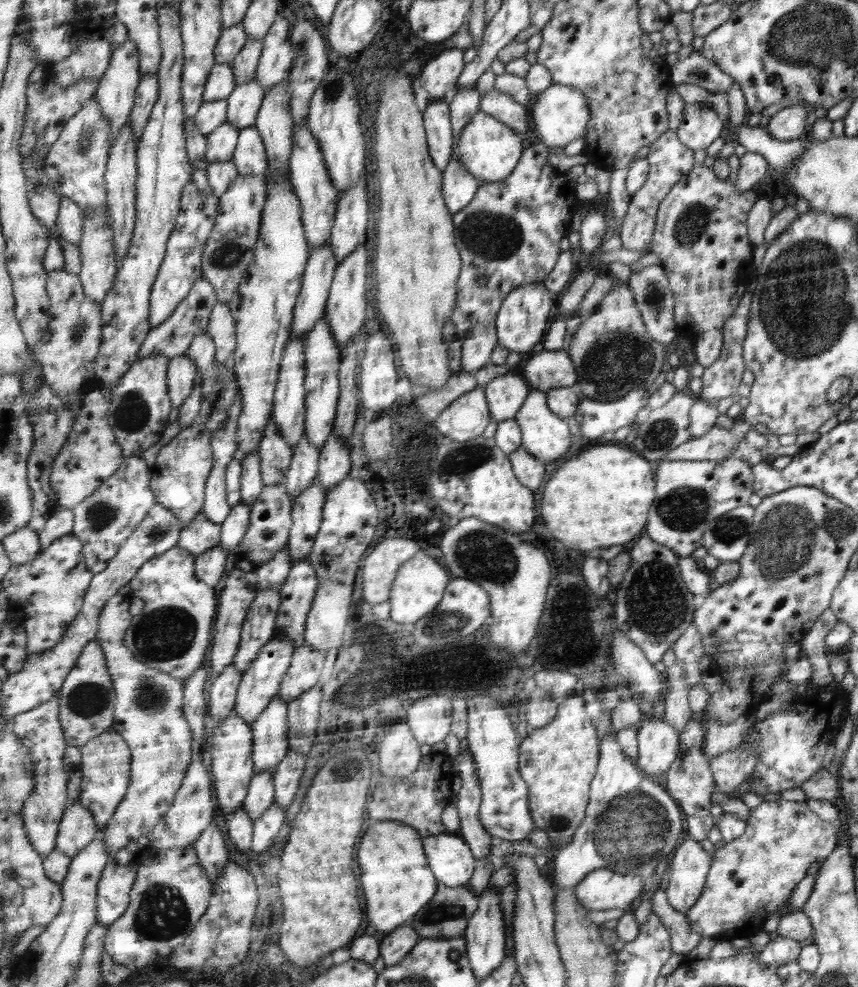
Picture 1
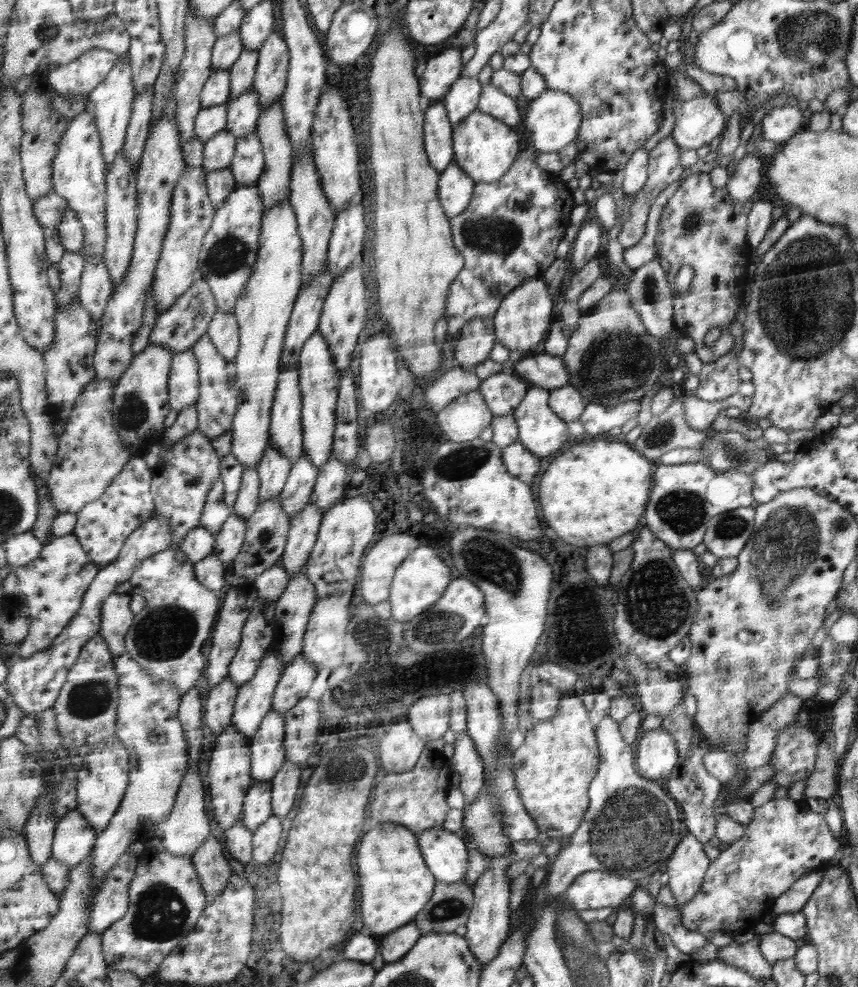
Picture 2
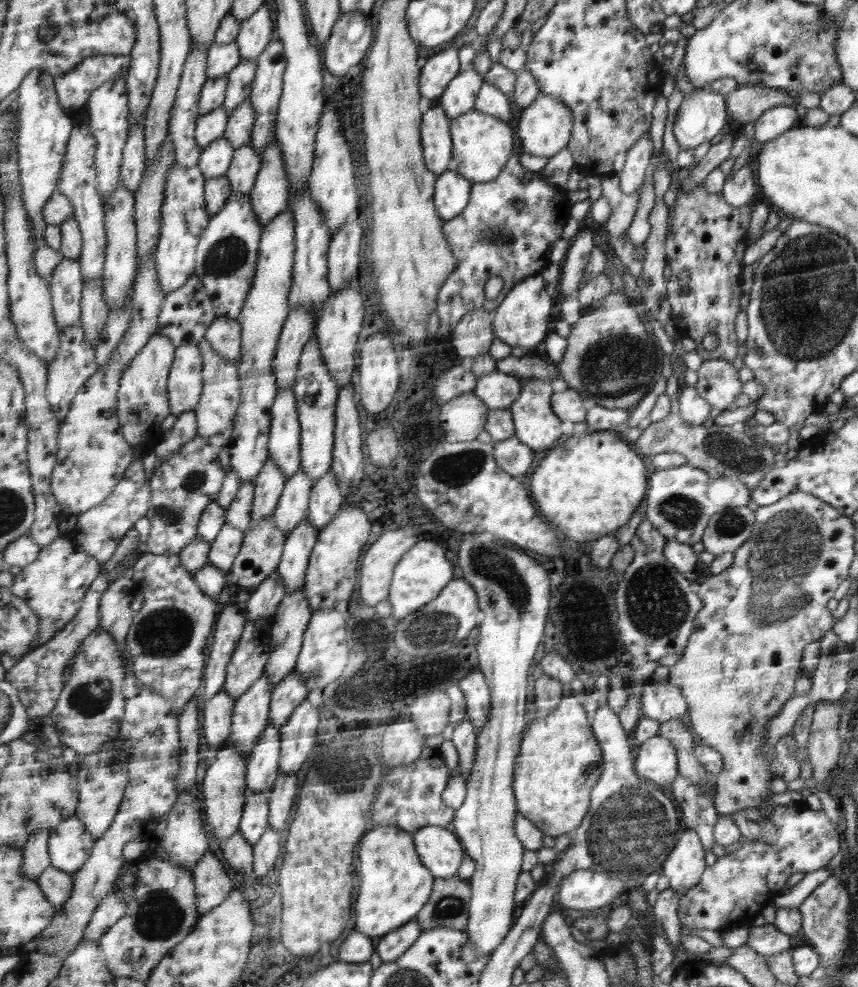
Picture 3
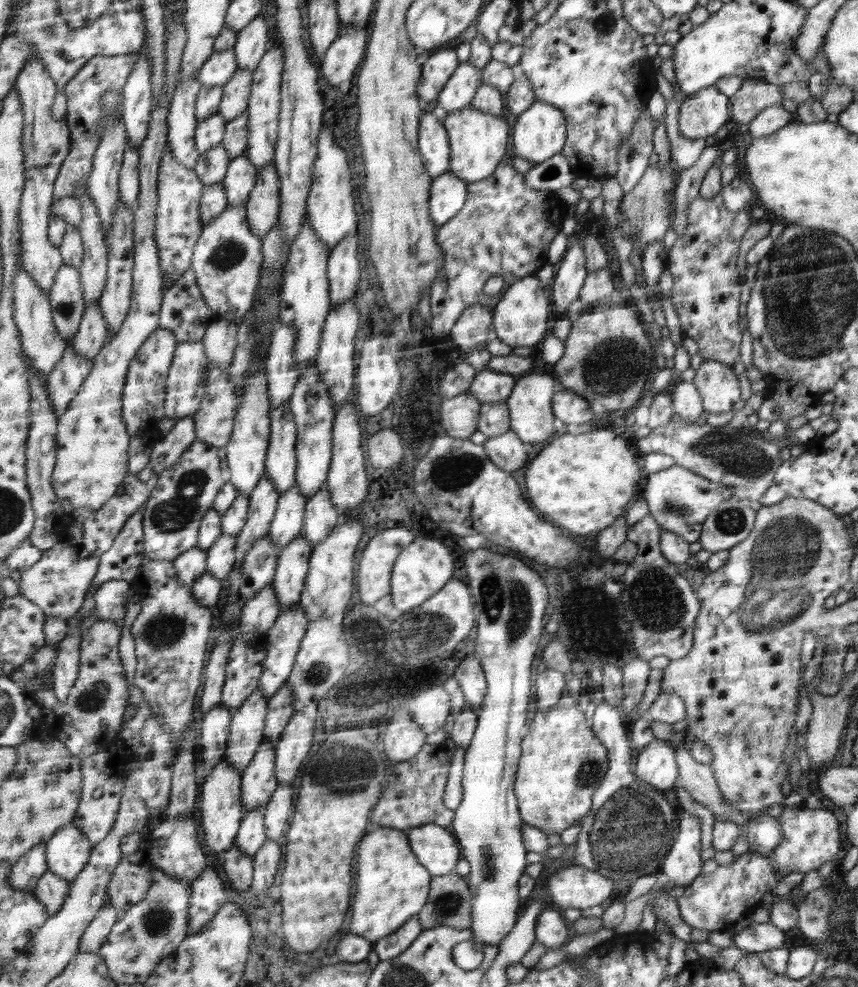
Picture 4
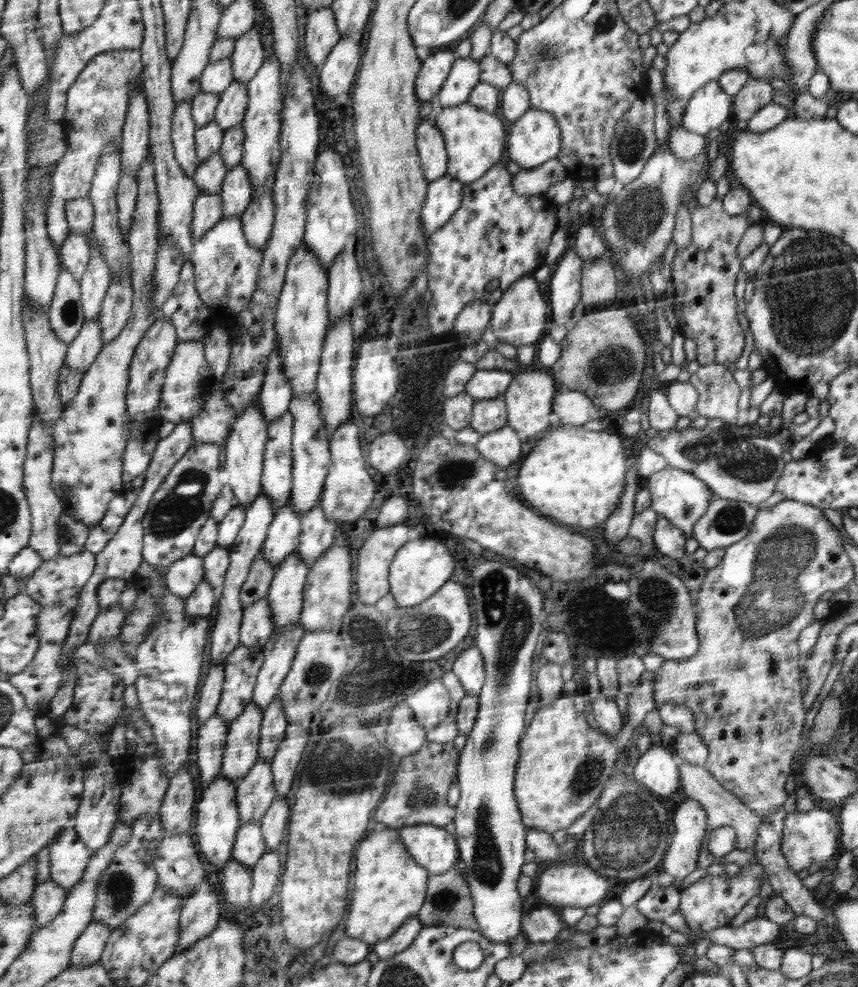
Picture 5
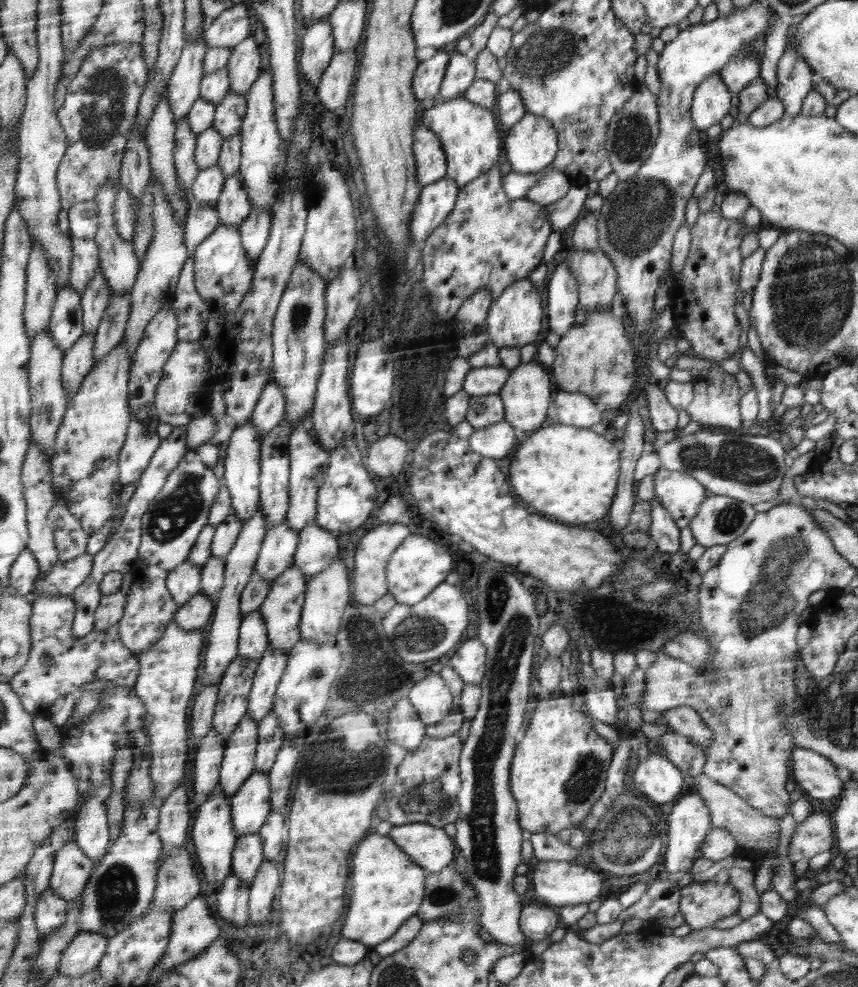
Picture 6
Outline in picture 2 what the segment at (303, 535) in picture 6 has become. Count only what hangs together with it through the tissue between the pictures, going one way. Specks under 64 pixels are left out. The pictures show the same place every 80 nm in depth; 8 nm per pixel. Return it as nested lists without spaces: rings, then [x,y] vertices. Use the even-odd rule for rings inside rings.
[[[332,450],[327,464],[319,470],[314,494],[312,494],[312,497],[315,497],[315,505],[319,506],[322,513],[327,512],[335,502],[343,498],[348,477],[347,464],[336,458]]]

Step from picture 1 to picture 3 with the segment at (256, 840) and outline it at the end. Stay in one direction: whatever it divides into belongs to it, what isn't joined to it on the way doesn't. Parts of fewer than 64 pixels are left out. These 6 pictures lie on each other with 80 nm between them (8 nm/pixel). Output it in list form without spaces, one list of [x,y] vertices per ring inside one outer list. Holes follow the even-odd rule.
[[[266,826],[253,846],[253,874],[262,877],[271,873],[280,854],[280,831]]]

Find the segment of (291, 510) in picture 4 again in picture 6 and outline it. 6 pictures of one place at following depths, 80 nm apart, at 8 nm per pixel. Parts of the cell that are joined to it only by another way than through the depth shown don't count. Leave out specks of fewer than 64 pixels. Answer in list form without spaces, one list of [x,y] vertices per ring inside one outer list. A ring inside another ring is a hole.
[[[287,518],[280,524],[275,524],[264,537],[254,572],[271,584],[293,566],[298,544],[299,533],[291,529]]]

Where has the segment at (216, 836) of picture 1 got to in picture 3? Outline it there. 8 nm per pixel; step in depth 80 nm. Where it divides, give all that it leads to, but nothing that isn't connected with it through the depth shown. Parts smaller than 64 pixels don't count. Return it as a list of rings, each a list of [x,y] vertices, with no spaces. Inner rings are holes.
[[[208,850],[192,870],[196,884],[196,910],[199,917],[216,908],[230,893],[233,882],[214,852]]]

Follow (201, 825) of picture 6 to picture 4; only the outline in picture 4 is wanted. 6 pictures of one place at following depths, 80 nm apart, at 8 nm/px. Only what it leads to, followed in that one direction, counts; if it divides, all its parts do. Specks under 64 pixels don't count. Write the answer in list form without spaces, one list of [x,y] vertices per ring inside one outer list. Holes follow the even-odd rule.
[[[222,760],[212,768],[210,775],[202,784],[202,806],[200,806],[200,823],[204,831],[204,844],[211,848],[212,854],[222,856],[233,846],[238,836],[240,824],[243,822],[245,807],[243,806],[243,776],[236,771],[230,761]]]

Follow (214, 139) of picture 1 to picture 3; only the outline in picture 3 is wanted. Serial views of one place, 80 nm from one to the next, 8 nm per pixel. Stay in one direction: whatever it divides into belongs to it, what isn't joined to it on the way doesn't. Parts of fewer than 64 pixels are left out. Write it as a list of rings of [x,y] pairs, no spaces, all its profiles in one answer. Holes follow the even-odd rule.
[[[222,137],[211,142],[202,150],[198,167],[206,178],[216,178],[227,174],[235,148]]]

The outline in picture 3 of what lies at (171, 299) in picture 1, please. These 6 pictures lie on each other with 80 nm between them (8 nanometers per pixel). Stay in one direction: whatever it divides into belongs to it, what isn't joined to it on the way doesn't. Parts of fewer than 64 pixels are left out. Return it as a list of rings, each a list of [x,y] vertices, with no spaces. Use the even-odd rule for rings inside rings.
[[[198,165],[172,168],[165,180],[161,210],[160,236],[155,250],[155,268],[159,274],[160,290],[166,295],[182,289],[195,276],[196,250],[204,230],[210,224],[210,211],[206,206],[206,180]]]

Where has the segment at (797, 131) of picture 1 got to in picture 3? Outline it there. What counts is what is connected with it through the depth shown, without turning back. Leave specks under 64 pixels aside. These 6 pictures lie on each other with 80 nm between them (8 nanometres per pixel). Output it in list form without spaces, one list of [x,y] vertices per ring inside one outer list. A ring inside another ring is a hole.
[[[780,105],[766,110],[755,120],[754,140],[766,142],[774,140],[780,134],[794,128],[798,122],[798,112],[795,106]]]

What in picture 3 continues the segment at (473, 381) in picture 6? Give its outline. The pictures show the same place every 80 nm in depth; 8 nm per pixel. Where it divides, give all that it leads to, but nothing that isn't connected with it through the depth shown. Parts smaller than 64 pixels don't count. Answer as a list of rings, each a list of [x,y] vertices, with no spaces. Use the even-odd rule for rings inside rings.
[[[494,371],[481,376],[472,392],[492,410],[510,410],[520,394],[522,380]]]

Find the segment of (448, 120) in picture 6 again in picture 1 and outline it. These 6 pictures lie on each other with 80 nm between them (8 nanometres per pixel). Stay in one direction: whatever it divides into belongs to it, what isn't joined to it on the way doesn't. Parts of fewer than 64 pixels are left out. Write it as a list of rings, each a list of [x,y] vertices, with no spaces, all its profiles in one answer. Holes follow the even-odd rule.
[[[480,110],[472,116],[468,124],[459,132],[458,137],[457,162],[463,163],[464,167],[468,166],[468,170],[472,170],[472,174],[476,174],[475,177],[482,183],[503,181],[523,156],[522,140],[518,132],[514,132],[513,128],[508,128],[497,118]]]

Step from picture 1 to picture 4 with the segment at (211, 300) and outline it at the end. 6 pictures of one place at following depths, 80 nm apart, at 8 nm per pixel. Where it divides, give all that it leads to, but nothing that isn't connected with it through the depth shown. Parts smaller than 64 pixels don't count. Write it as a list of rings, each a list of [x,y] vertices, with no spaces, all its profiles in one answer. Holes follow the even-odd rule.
[[[191,269],[165,290],[159,328],[175,334],[178,344],[202,342],[212,319],[214,314],[206,305]]]

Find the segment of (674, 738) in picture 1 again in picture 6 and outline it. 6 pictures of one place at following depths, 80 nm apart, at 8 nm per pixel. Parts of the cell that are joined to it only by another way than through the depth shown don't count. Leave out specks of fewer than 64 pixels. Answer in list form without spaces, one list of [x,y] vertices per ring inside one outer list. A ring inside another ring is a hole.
[[[650,753],[645,762],[638,764],[634,772],[636,791],[654,804],[669,807],[682,790],[682,774],[674,762],[662,754]]]

